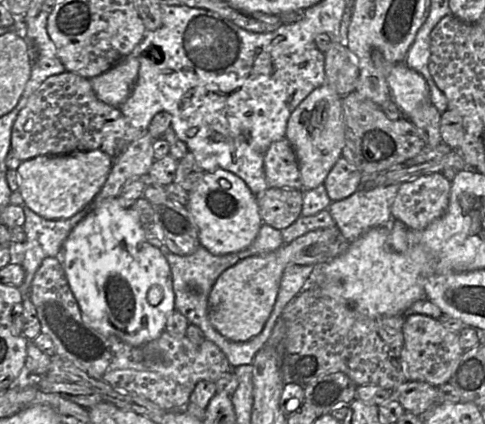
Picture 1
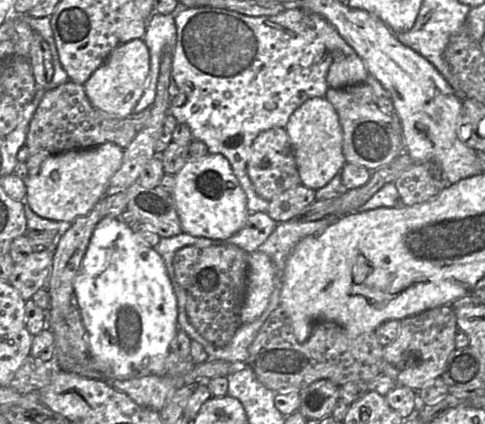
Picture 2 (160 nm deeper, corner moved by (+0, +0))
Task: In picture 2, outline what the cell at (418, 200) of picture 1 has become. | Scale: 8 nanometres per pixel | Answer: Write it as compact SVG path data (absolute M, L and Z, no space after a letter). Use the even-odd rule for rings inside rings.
M415 163L404 170L394 181L399 203L412 206L433 199L448 183L437 180L425 169L423 163Z

